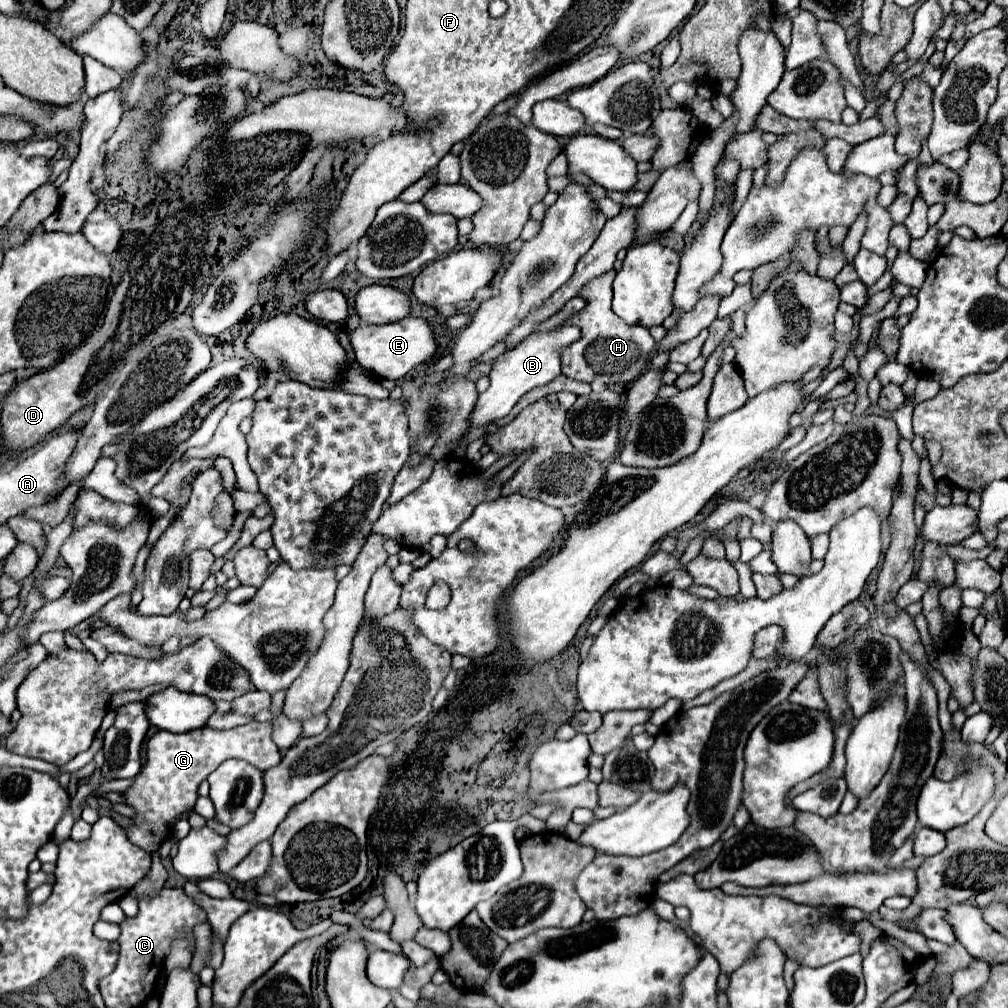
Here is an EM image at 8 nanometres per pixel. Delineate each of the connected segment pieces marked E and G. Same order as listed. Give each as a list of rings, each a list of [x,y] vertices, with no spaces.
[[[414,316],[384,326],[362,324],[350,334],[350,342],[354,346],[356,360],[364,370],[374,372],[374,376],[388,380],[404,378],[410,370],[428,362],[438,352],[438,342],[434,338],[432,324],[424,318],[414,318]]]
[[[250,722],[230,730],[198,728],[184,734],[158,730],[148,740],[146,764],[142,772],[134,778],[134,784],[122,794],[126,798],[126,806],[134,810],[134,816],[130,818],[132,824],[124,826],[128,840],[144,848],[146,852],[154,852],[172,834],[174,820],[186,810],[194,808],[194,802],[198,798],[198,786],[224,760],[240,758],[250,762],[258,770],[266,770],[278,764],[282,756],[278,746],[272,742],[270,734],[270,722]]]

